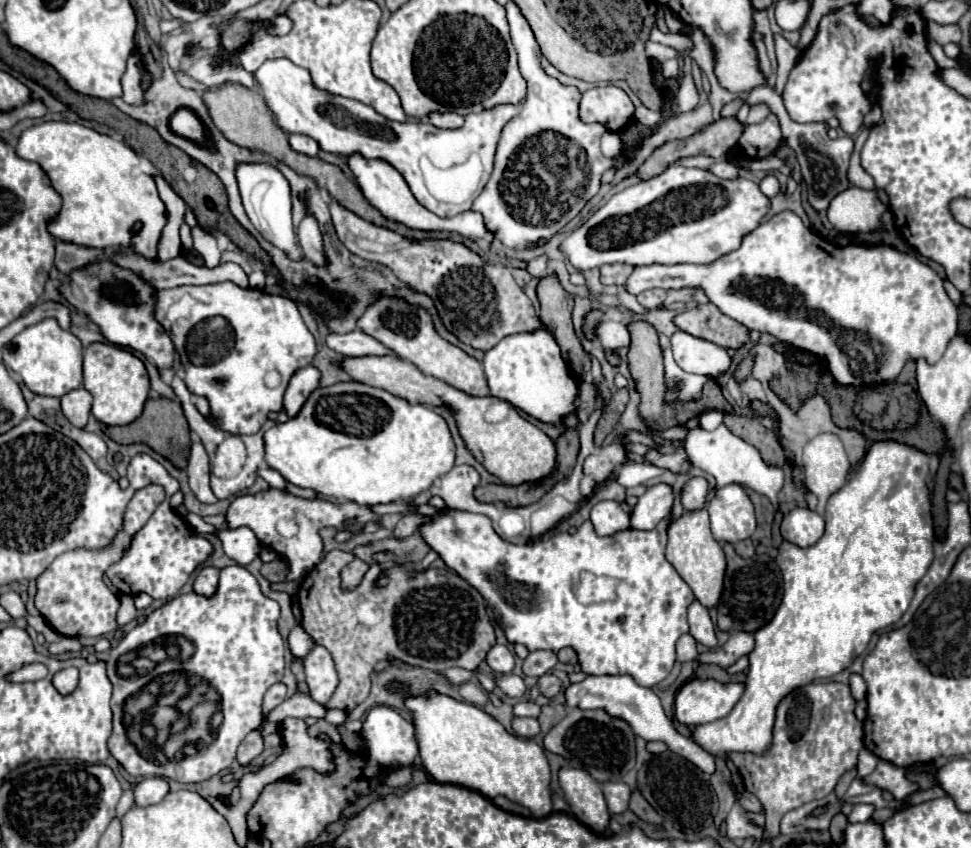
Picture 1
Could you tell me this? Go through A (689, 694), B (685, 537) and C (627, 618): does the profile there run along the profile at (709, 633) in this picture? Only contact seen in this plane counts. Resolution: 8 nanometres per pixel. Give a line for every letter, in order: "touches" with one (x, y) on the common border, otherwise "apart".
A: apart
B: touches (702, 604)
C: touches (686, 616)

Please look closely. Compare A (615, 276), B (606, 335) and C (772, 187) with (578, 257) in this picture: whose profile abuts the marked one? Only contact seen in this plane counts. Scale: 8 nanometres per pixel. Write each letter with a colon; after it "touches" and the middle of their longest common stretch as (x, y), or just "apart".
A: touches (618, 263)
B: apart
C: touches (762, 191)

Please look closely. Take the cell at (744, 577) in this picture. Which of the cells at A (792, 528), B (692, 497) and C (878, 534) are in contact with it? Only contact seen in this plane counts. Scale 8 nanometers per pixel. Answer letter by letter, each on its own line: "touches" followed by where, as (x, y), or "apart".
A: apart
B: apart
C: touches (780, 599)

